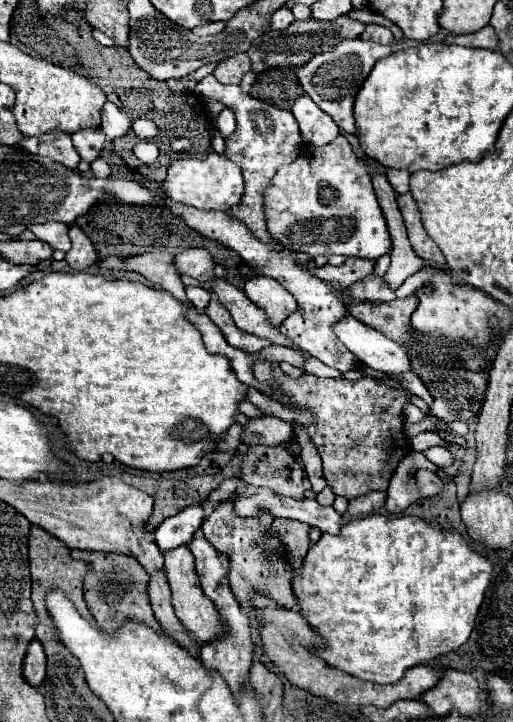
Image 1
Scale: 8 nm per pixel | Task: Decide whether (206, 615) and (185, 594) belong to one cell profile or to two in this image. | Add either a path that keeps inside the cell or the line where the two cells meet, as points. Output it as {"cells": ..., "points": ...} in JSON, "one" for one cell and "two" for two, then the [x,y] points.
{"cells":"one","points":[[200,601]]}

